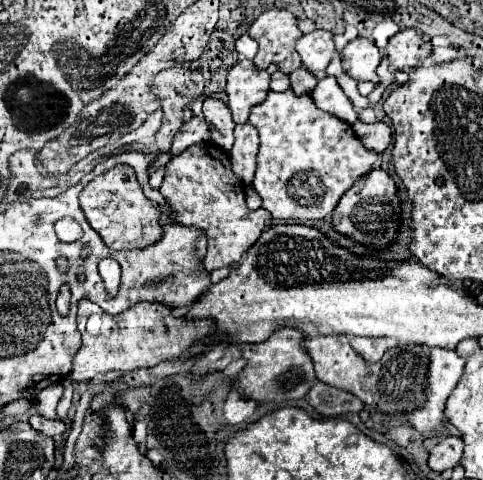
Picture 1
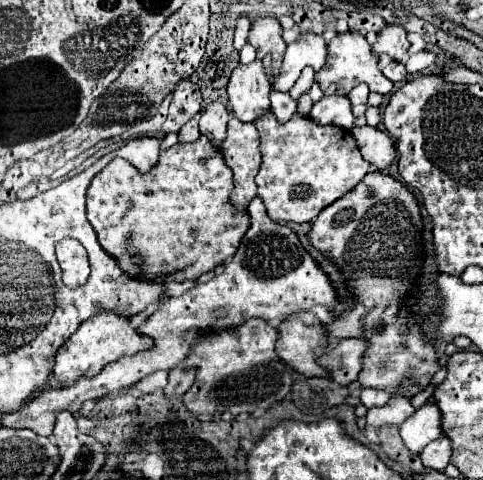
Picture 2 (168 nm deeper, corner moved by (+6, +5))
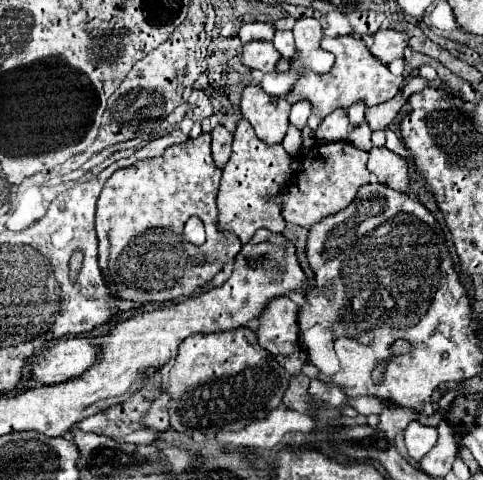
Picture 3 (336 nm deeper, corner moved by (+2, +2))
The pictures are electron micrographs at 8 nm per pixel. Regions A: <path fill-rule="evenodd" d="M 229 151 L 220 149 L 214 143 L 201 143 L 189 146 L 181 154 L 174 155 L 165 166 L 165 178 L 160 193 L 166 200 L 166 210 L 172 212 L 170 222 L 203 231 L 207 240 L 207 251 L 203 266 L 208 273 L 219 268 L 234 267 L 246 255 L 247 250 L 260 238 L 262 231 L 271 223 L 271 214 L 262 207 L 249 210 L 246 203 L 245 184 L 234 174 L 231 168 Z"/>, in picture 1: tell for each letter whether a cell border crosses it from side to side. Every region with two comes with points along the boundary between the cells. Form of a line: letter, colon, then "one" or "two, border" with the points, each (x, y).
A: one

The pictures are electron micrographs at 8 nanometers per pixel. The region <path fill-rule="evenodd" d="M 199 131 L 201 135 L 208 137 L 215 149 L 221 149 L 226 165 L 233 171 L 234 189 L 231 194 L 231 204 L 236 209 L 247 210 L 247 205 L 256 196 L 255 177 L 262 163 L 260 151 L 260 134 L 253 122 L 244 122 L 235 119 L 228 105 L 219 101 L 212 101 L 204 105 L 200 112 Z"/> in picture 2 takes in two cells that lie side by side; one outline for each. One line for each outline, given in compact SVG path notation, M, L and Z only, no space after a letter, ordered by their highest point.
M212 101L204 105L200 115L198 120L201 135L208 137L215 149L221 149L227 137L227 123L232 116L229 106Z
M231 116L227 123L227 137L221 151L229 169L233 171L234 189L231 204L247 210L256 196L255 177L262 163L260 134L253 122L244 122Z

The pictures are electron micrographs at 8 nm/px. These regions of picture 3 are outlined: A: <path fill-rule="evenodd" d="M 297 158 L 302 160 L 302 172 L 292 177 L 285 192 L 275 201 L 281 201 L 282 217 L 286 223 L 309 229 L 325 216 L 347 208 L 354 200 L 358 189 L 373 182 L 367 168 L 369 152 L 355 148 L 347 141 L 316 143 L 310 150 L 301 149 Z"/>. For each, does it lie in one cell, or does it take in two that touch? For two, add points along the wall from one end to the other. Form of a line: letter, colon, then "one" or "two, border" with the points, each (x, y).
A: one

